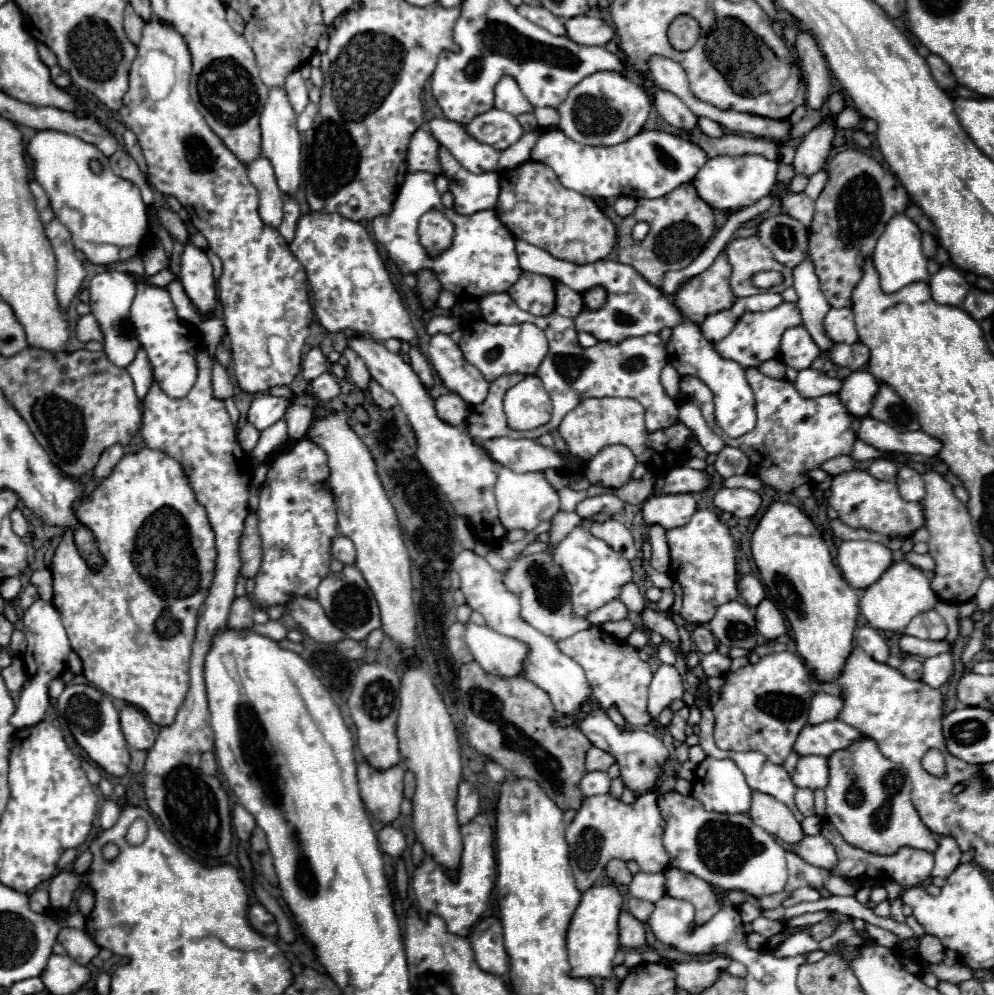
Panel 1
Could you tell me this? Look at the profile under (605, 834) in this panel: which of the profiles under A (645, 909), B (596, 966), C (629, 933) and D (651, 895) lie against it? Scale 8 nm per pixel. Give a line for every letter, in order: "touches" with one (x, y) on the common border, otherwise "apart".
A: apart
B: touches (589, 887)
C: apart
D: touches (651, 872)

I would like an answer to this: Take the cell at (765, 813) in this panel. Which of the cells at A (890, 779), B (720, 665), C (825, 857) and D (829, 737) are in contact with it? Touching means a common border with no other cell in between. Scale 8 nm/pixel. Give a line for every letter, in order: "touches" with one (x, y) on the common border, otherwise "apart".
A: apart
B: apart
C: touches (798, 840)
D: apart

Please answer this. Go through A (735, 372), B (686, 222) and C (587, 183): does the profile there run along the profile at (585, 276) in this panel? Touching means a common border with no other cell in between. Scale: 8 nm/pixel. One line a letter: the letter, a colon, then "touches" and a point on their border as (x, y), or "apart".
A: touches (679, 323)
B: touches (639, 273)
C: apart

